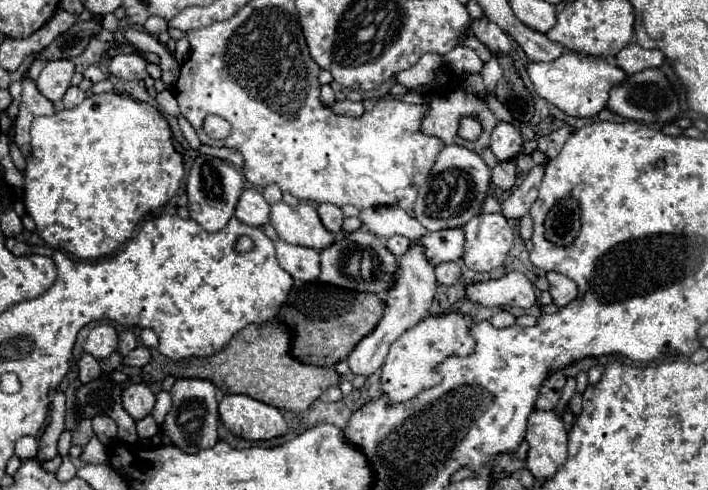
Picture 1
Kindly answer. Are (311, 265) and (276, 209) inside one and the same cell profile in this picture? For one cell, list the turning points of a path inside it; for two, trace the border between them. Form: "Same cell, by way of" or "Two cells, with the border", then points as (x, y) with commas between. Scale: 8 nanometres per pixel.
Two cells, with the border (279, 239), (283, 239), (285, 242), (288, 242), (289, 244), (306, 246), (307, 248), (314, 248), (315, 250), (320, 251)

